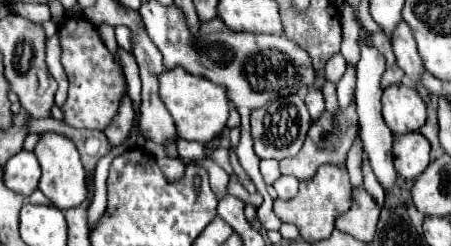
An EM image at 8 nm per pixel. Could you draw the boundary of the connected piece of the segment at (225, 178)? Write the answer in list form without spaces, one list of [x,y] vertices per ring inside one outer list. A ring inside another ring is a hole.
[[[203,159],[203,161],[195,161],[199,165],[205,165],[205,169],[209,169],[209,177],[211,177],[211,189],[217,195],[217,199],[223,199],[227,195],[227,185],[229,185],[229,175],[213,161]]]

